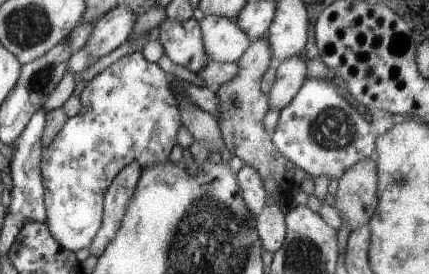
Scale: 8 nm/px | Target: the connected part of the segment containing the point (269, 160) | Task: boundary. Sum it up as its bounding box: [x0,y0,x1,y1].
[215,37,298,206]

